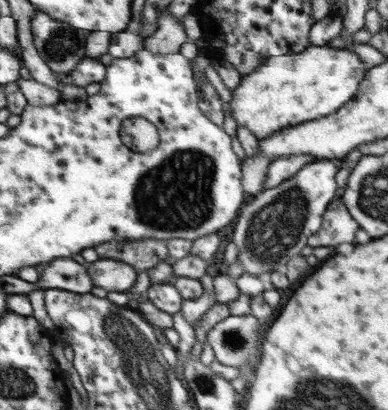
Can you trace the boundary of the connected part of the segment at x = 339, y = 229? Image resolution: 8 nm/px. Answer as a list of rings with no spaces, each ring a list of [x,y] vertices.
[[[338,198],[327,204],[319,229],[306,239],[306,244],[313,248],[351,243],[355,231],[357,223],[351,219],[349,212],[343,207],[342,200]]]

